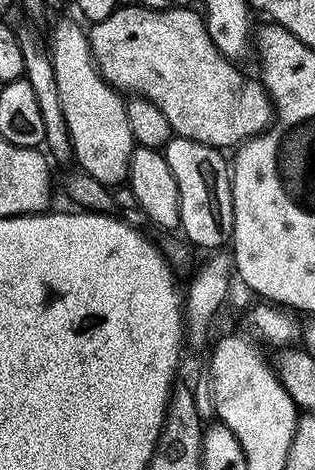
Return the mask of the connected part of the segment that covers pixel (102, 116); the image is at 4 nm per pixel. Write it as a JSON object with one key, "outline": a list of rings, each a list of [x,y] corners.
{"outline":[[[78,19],[75,20],[61,21],[52,30],[52,44],[49,44],[61,110],[64,111],[65,125],[72,140],[73,160],[97,182],[106,186],[119,186],[127,179],[129,158],[137,146],[129,130],[127,106],[124,97],[99,72],[91,52],[88,29]]]}

